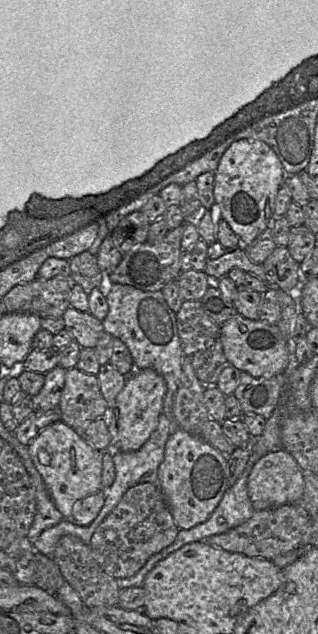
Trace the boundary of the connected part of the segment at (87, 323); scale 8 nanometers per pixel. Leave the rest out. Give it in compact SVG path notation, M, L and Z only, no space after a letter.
M69 307L63 315L63 320L65 329L72 333L82 348L95 348L104 334L107 334L102 321L89 312L81 312Z

